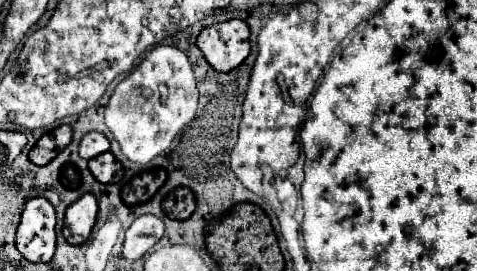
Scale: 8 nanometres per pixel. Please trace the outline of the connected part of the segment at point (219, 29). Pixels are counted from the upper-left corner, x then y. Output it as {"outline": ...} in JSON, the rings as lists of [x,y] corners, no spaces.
{"outline":[[[244,20],[212,24],[200,32],[196,44],[214,70],[230,72],[250,54],[250,28]]]}

